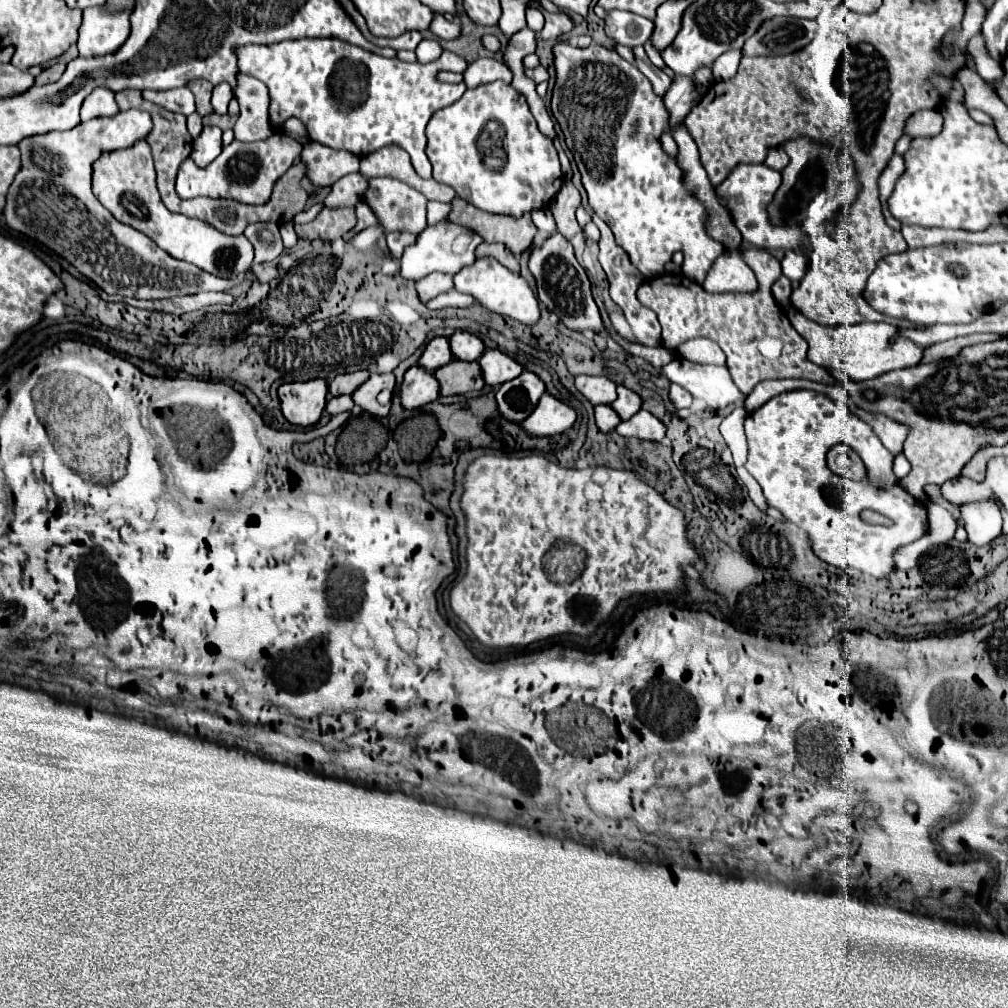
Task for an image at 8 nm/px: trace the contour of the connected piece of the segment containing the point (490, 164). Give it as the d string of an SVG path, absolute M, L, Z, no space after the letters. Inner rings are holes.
M491 81L469 89L461 99L437 111L427 125L427 157L433 165L433 177L437 181L453 187L465 201L489 213L505 213L517 217L539 209L549 203L553 195L557 195L563 181L553 139L539 131L525 95L503 81Z

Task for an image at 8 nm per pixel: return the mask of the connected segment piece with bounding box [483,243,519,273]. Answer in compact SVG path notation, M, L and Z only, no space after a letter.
M483 243L483 249L489 249L489 251L485 251L485 253L497 257L507 269L513 269L515 273L519 271L519 261L517 261L517 257L515 257L503 243Z

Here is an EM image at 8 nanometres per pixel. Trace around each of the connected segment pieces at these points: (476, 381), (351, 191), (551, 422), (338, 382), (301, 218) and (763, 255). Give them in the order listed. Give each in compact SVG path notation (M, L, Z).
M457 361L439 367L435 371L437 381L441 383L441 395L459 395L467 391L483 389L485 381L481 375L481 367L477 361Z
M349 173L333 183L331 193L325 197L325 207L355 207L363 199L369 181L361 173Z
M545 393L539 399L535 411L523 421L523 429L533 437L551 437L561 435L573 427L577 413L567 403L559 401L551 393Z
M355 371L355 373L345 373L345 375L337 375L331 385L329 385L329 393L337 395L337 393L353 393L361 383L365 383L365 379L369 379L369 371Z
M317 203L313 205L310 209L297 214L293 220L297 224L308 223L309 221L315 219L315 217L318 215L318 213L321 211L323 207L323 203Z
M739 249L743 261L757 277L757 285L773 285L781 277L781 263L765 249Z

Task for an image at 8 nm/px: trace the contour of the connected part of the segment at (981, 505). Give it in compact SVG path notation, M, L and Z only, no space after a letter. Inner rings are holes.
M985 499L963 503L959 505L959 511L969 541L973 541L975 545L989 545L989 541L993 541L993 537L1001 533L1001 511L997 501Z

